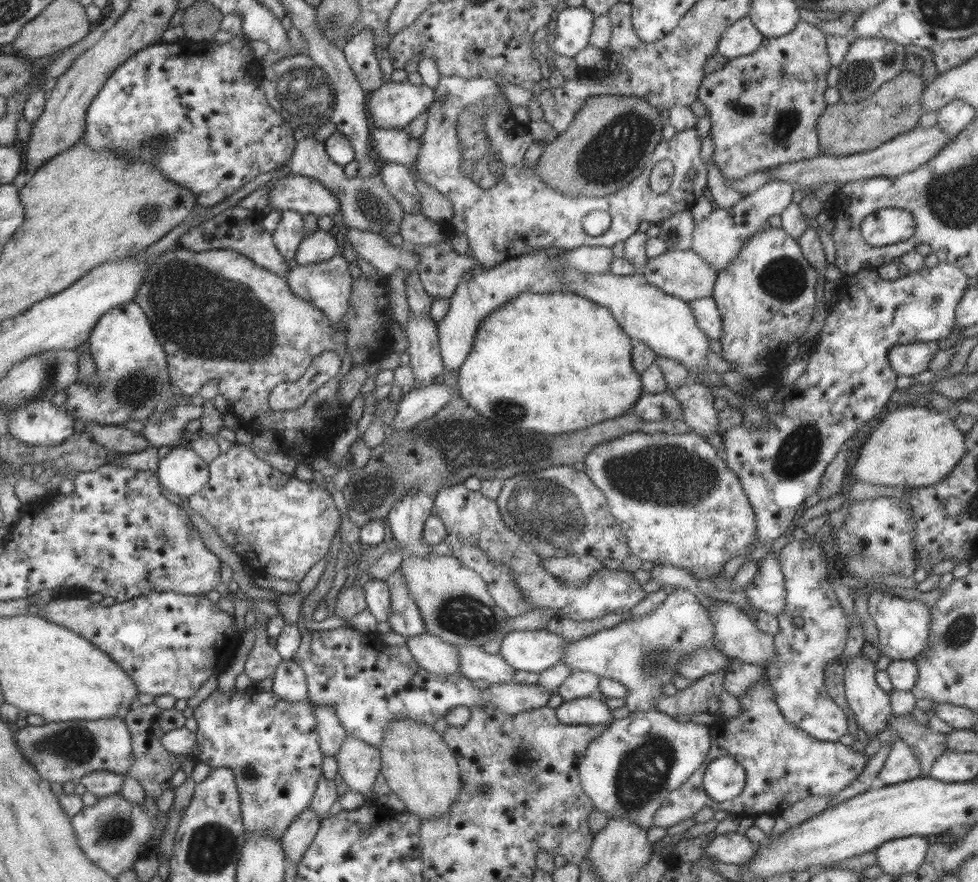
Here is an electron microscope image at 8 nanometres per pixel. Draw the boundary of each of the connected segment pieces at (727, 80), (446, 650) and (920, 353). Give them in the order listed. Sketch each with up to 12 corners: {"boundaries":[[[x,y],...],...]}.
{"boundaries":[[[809,22],[701,80],[713,164],[819,156],[831,68]],[[431,634],[409,636],[408,653],[431,674],[457,673],[457,648]],[[937,341],[892,346],[887,358],[896,376],[928,370]]]}

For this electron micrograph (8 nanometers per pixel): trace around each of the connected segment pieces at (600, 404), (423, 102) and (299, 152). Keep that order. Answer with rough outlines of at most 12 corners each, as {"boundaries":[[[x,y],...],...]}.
{"boundaries":[[[521,292],[479,321],[459,397],[571,432],[643,392],[607,308]],[[387,82],[367,94],[370,126],[407,128],[433,103],[423,84]],[[313,131],[288,168],[337,199],[348,228],[386,240],[404,212],[381,175],[345,178]]]}

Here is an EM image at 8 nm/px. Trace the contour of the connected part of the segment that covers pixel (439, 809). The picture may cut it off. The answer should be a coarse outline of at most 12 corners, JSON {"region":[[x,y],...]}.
{"region":[[392,720],[380,773],[405,812],[450,809],[461,788],[432,726]]}

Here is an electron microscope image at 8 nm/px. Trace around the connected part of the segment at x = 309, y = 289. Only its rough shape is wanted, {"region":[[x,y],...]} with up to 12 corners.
{"region":[[341,254],[286,272],[291,295],[330,326],[347,312],[353,278]]}

